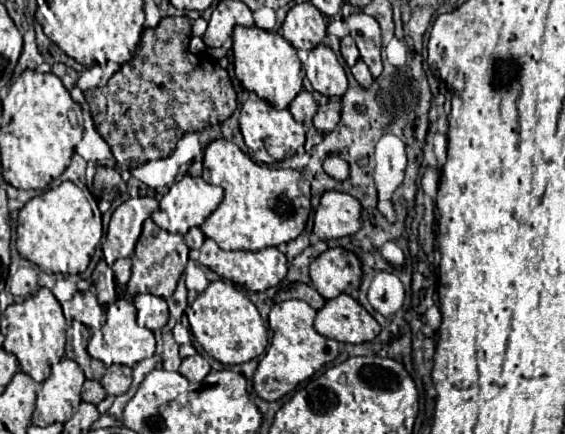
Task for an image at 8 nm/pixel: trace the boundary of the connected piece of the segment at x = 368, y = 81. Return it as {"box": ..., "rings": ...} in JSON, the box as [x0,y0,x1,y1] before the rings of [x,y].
{"box":[351,58,373,88],"rings":[[[361,58],[355,62],[355,66],[351,66],[351,74],[355,76],[355,80],[357,80],[363,88],[369,88],[369,86],[373,84],[373,76],[371,76],[367,64],[365,64]]]}

